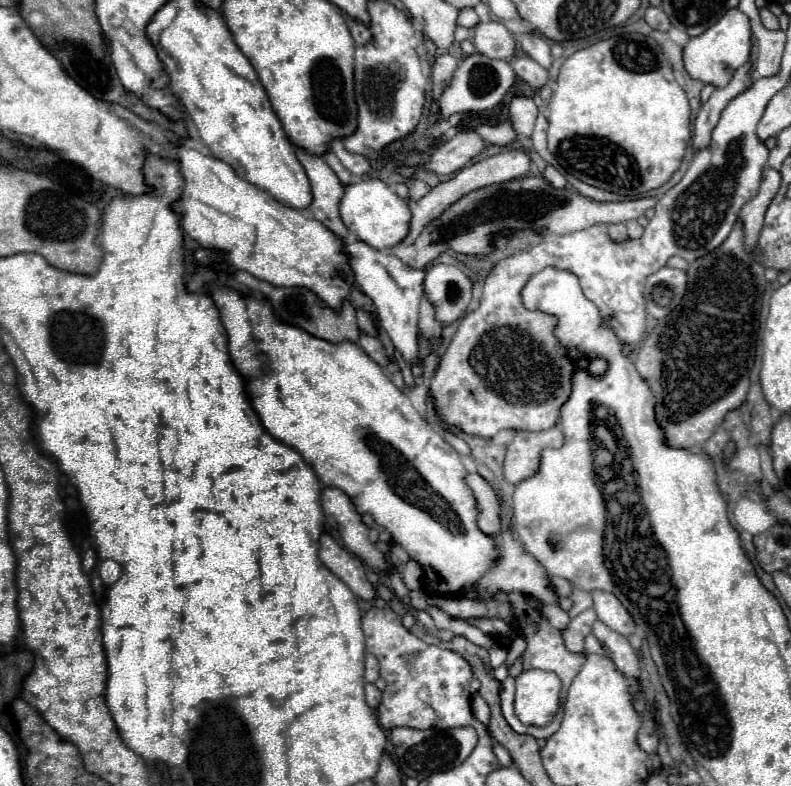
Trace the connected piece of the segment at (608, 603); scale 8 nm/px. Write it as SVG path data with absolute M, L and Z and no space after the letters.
M594 590L592 598L598 620L602 620L608 628L622 636L630 636L636 630L636 624L632 624L632 616L628 616L628 610L620 604L620 600L616 600L616 596L612 596L610 592Z

